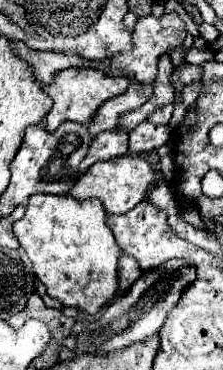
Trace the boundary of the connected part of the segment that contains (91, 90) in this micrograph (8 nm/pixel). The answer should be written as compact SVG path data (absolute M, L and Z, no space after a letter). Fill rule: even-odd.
M87 67L87 69L65 69L65 71L59 71L57 77L55 77L55 81L51 85L43 87L43 91L55 101L53 109L49 111L49 115L45 119L45 123L47 123L45 129L53 133L65 121L77 121L77 123L83 123L83 125L91 125L93 117L99 111L99 107L107 99L125 93L127 87L129 87L129 79L125 79L125 77L109 79L99 69L91 69L91 67Z

